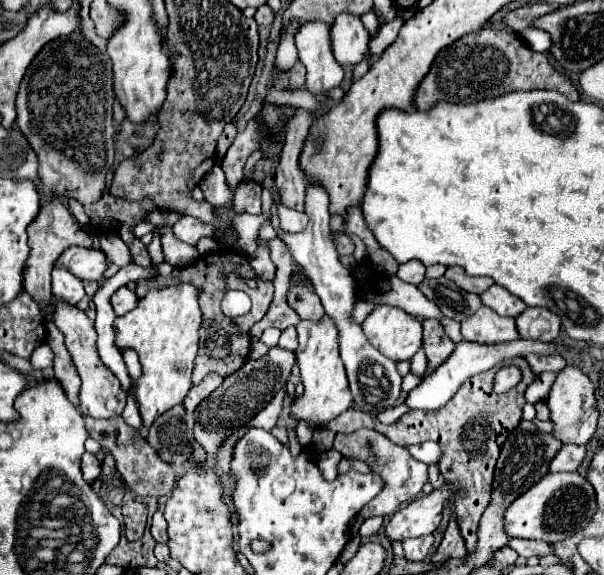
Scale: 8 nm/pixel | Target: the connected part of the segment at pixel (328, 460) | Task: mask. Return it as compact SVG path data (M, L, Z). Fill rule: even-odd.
M331 448L329 452L325 452L325 454L321 456L321 470L323 470L325 480L335 480L335 478L337 478L337 464L339 464L341 458L343 458L343 456L337 454L335 448Z

